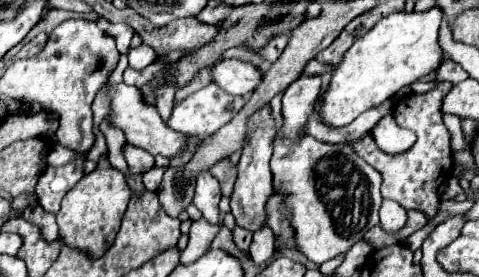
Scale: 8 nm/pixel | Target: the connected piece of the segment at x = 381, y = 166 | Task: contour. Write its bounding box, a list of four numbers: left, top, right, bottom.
[352,83,452,221]

